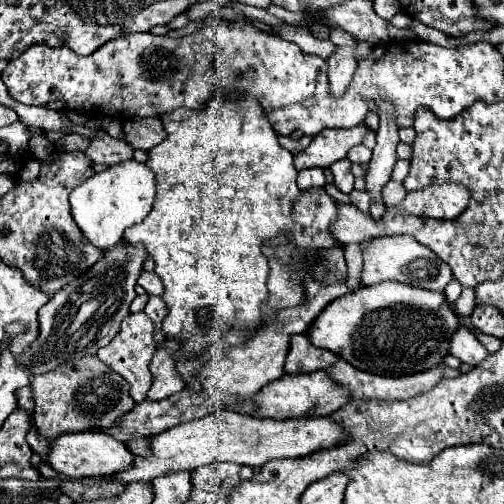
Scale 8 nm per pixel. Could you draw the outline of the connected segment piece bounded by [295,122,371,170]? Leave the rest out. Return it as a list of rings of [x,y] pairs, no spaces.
[[[365,122],[359,124],[359,128],[335,128],[319,132],[319,136],[315,136],[299,156],[295,156],[295,168],[329,168],[333,162],[343,160],[349,148],[361,144],[367,132],[371,132],[371,128]]]

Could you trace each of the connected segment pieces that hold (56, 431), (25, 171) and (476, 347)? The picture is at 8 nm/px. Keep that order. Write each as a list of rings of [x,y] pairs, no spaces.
[[[83,356],[59,368],[35,376],[31,380],[35,392],[35,424],[37,432],[45,440],[69,432],[85,432],[89,428],[111,428],[125,412],[129,412],[135,402],[129,396],[129,384],[97,356]]]
[[[31,160],[21,168],[19,176],[24,182],[32,182],[39,175],[39,170],[39,162],[37,160]]]
[[[459,326],[459,332],[451,338],[451,354],[459,358],[461,362],[467,362],[471,366],[481,364],[487,358],[485,346],[475,338],[473,332],[469,332],[465,326]]]

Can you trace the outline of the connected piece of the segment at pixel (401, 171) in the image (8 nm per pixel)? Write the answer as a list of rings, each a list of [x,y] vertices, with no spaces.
[[[398,159],[392,171],[391,179],[396,181],[403,181],[410,170],[410,161]]]

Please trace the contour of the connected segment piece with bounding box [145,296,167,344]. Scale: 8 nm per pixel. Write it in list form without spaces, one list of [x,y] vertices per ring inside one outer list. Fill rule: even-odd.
[[[151,296],[147,306],[145,306],[145,314],[155,322],[155,340],[157,344],[163,342],[163,330],[161,330],[161,322],[167,316],[167,306],[163,304],[163,300],[159,296]]]

